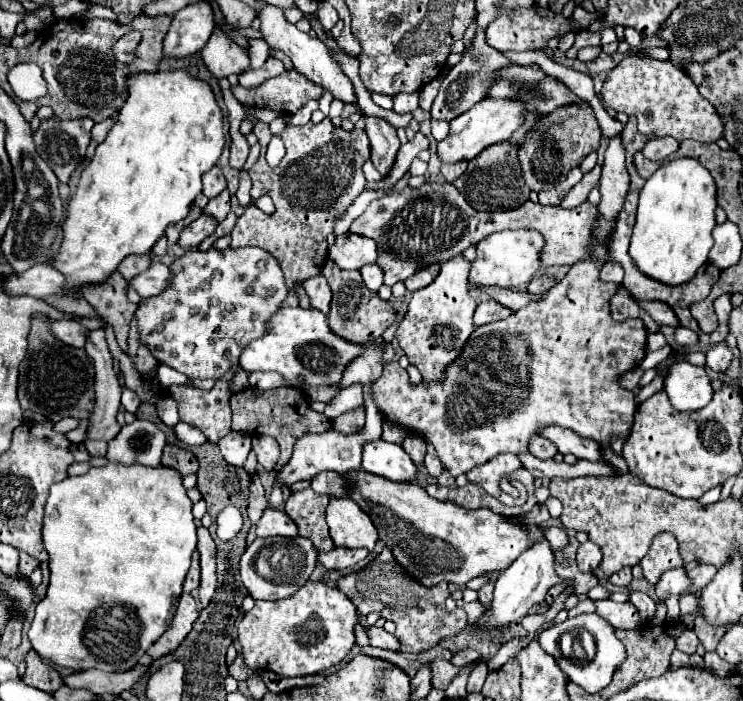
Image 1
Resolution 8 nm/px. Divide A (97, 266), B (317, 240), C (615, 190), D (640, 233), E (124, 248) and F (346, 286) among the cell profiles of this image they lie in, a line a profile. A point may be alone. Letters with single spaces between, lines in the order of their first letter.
A E
B
C
D
F

